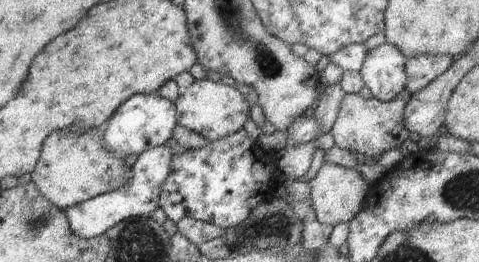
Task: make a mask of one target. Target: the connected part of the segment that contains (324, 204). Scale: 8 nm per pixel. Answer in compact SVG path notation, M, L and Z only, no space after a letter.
M321 162L306 178L311 186L309 196L311 215L314 215L321 224L334 227L338 224L350 223L365 208L365 196L369 192L370 185L357 169Z

